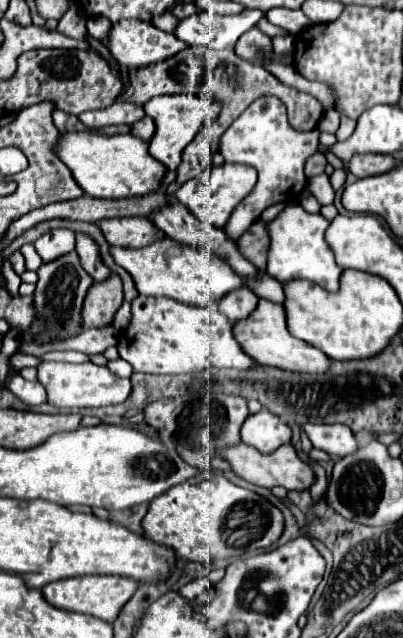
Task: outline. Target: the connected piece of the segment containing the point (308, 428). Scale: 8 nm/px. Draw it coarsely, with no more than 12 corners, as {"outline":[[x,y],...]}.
{"outline":[[304,423],[316,449],[332,457],[358,451],[350,427]]}

